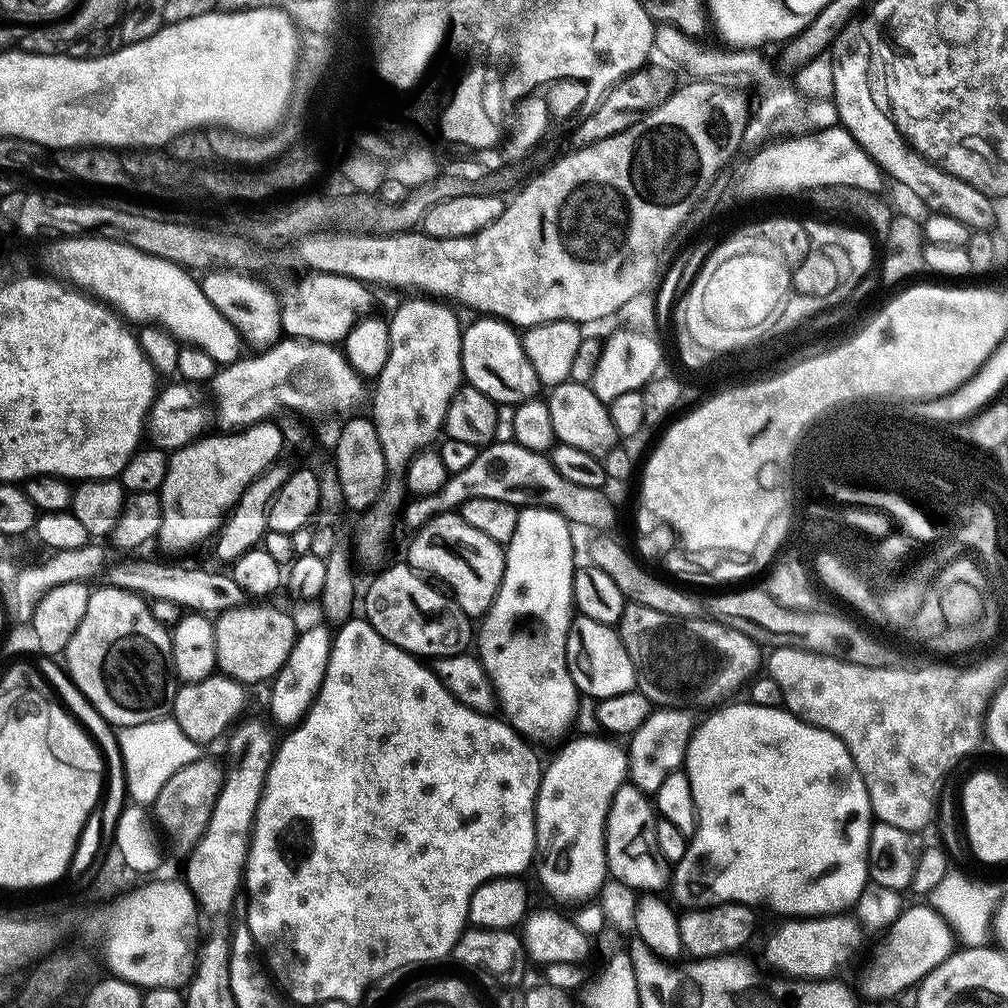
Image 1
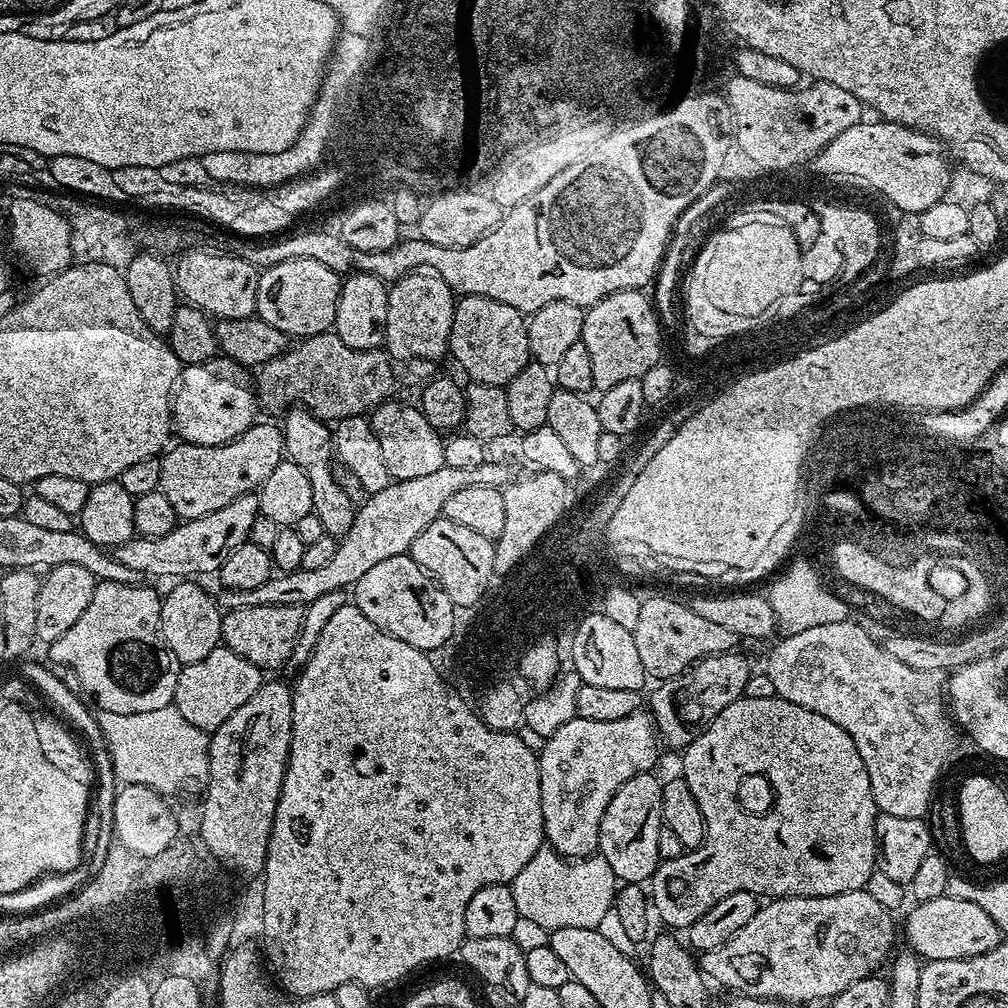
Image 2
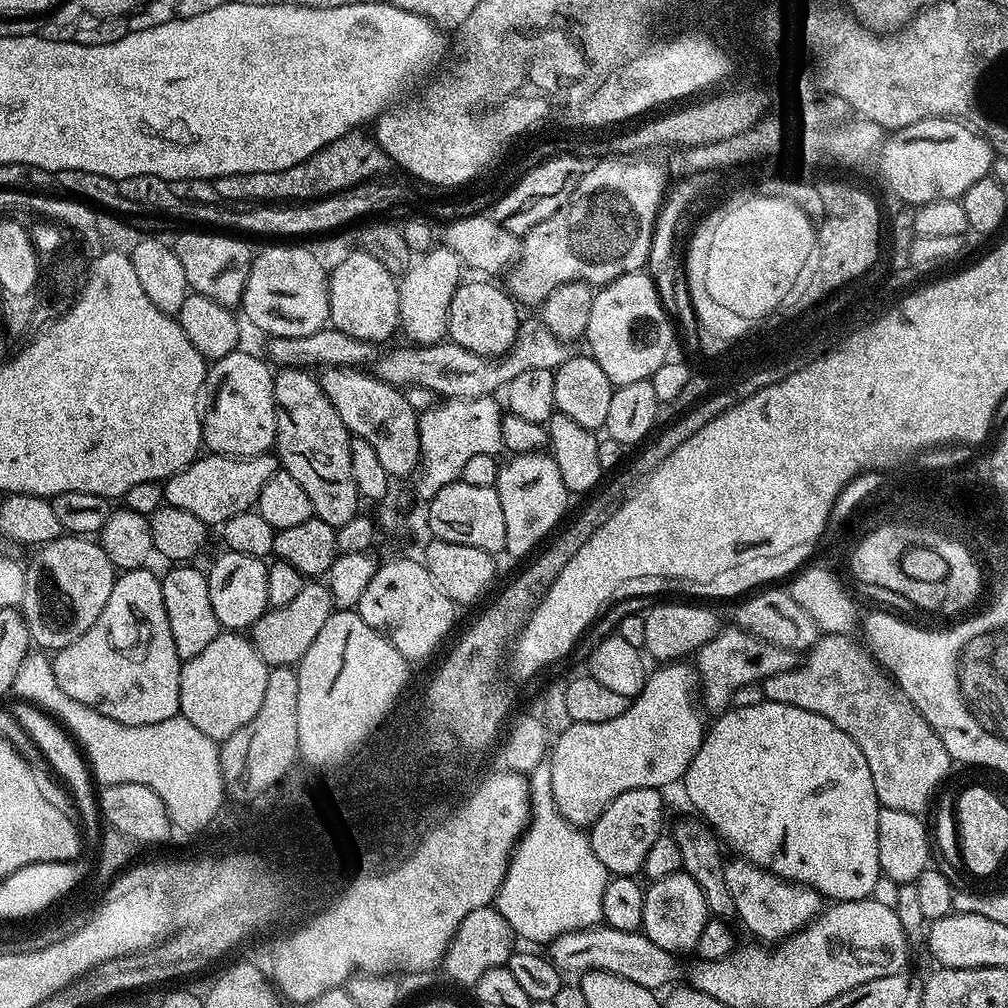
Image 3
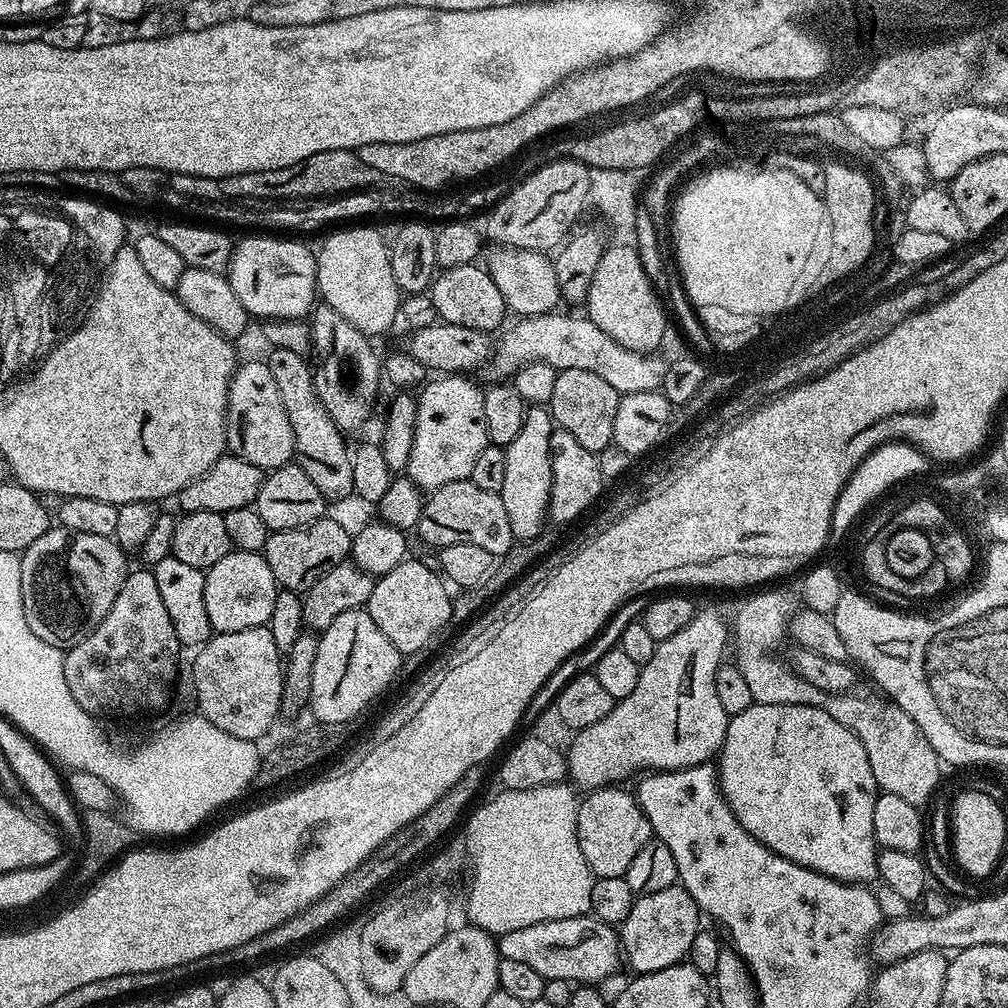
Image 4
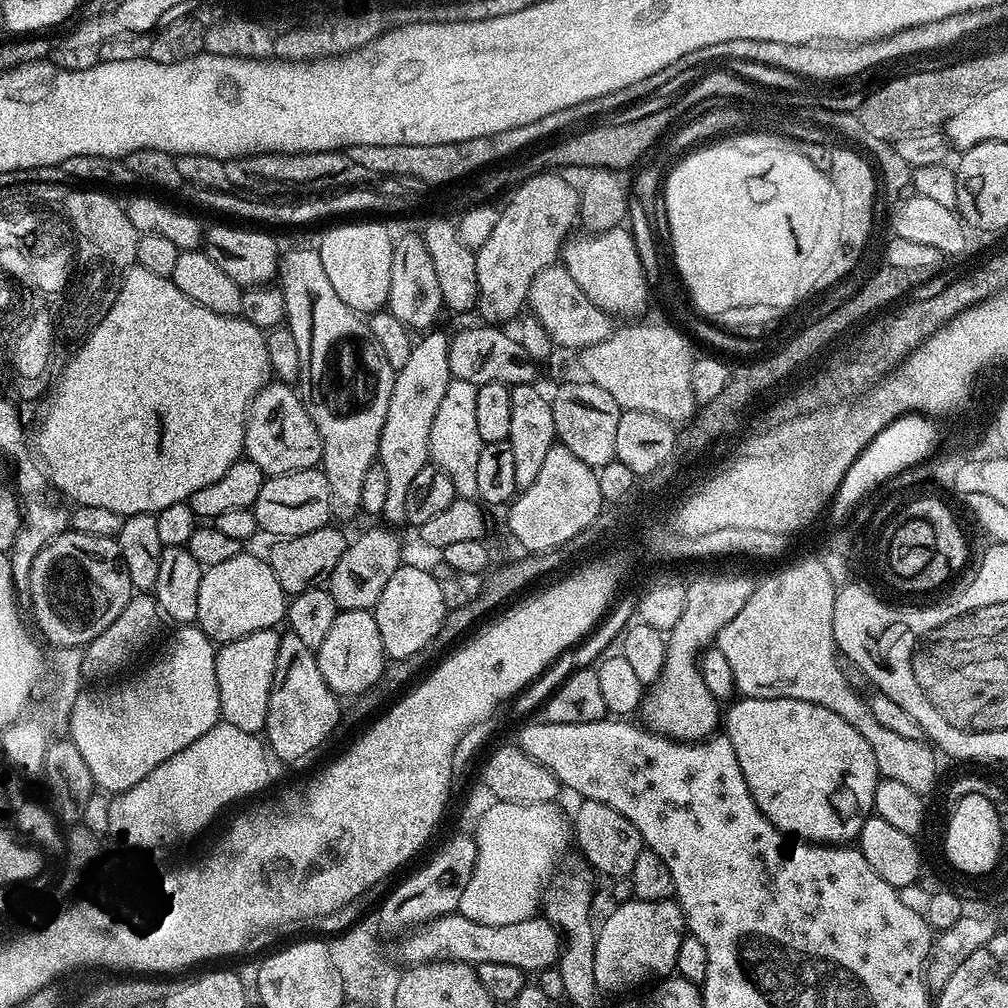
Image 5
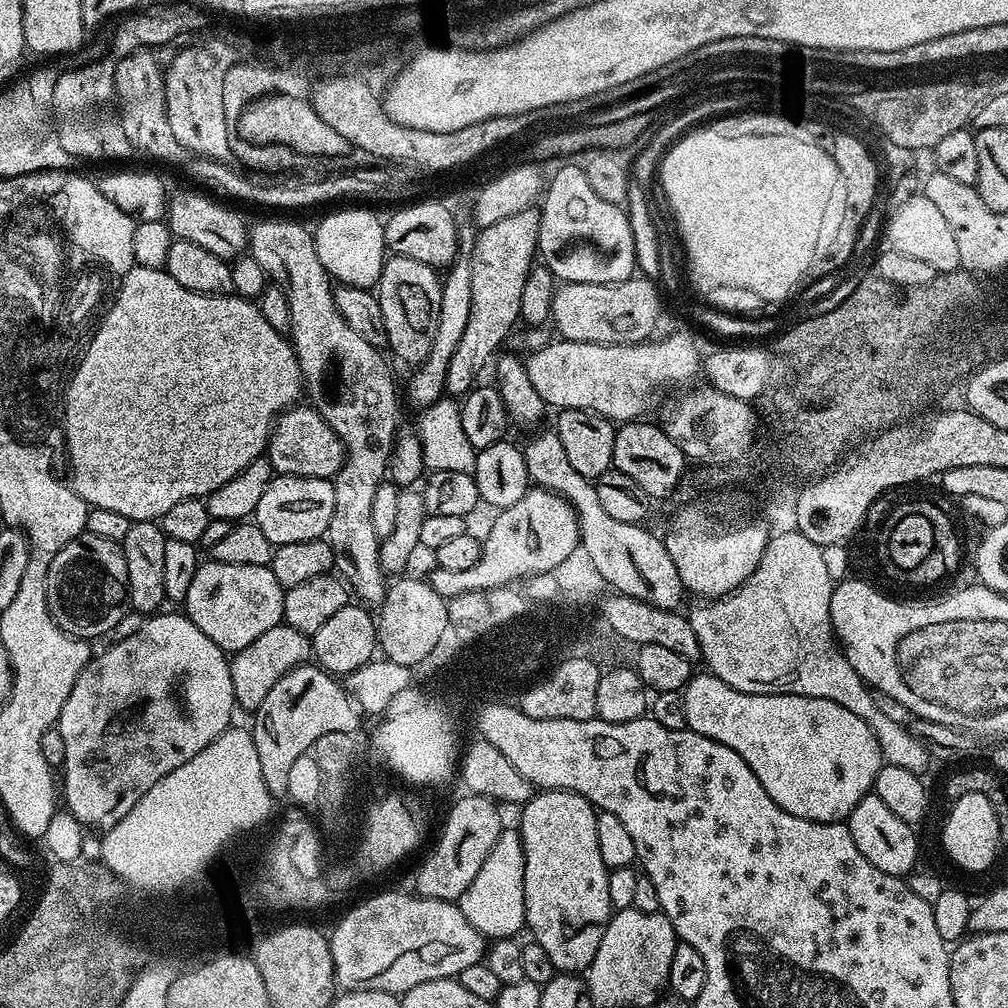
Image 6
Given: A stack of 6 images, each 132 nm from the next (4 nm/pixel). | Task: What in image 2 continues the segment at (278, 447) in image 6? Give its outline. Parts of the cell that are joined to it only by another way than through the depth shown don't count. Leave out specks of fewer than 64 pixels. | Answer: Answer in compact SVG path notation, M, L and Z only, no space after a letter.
M227 358L217 359L215 362L209 362L206 364L189 364L181 371L180 379L178 381L178 387L174 393L174 399L172 402L172 423L174 425L175 435L180 435L179 439L185 444L193 444L194 446L206 446L207 448L213 448L219 444L229 444L232 440L237 440L248 428L251 428L253 424L257 423L258 416L258 396L254 391L254 380L250 377L249 369L236 364L233 360Z

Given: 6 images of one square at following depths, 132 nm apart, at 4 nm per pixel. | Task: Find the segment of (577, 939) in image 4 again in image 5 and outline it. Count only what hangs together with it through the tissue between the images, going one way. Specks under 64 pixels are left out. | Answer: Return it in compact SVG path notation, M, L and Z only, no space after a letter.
M459 914L439 916L409 931L401 940L404 941L400 944L399 963L404 966L429 964L435 960L457 960L473 966L482 962L510 962L510 966L518 966L526 974L553 967L560 959L562 947L559 928L543 918L510 922L510 926L482 926Z

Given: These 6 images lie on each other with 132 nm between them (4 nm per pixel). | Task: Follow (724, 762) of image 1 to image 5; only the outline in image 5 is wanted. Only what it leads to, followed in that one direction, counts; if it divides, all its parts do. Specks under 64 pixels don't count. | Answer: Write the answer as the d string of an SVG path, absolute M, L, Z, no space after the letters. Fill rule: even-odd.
M740 698L727 705L722 728L734 746L734 754L738 758L742 778L746 778L746 786L750 790L758 810L779 832L783 832L789 838L813 844L834 844L837 846L847 845L859 837L862 826L868 821L868 817L873 815L874 790L876 783L882 777L874 762L874 750L870 750L870 742L866 742L866 738L862 738L862 734L858 734L858 730L854 726L850 726L850 722L846 722L846 718L834 714L834 710L826 710L826 706L818 706L814 702L802 702L794 698L770 698L769 700ZM675 899L638 900L617 903L599 925L594 950L594 982L601 993L624 992L639 984L667 978L676 971L678 946L686 935L684 915Z

